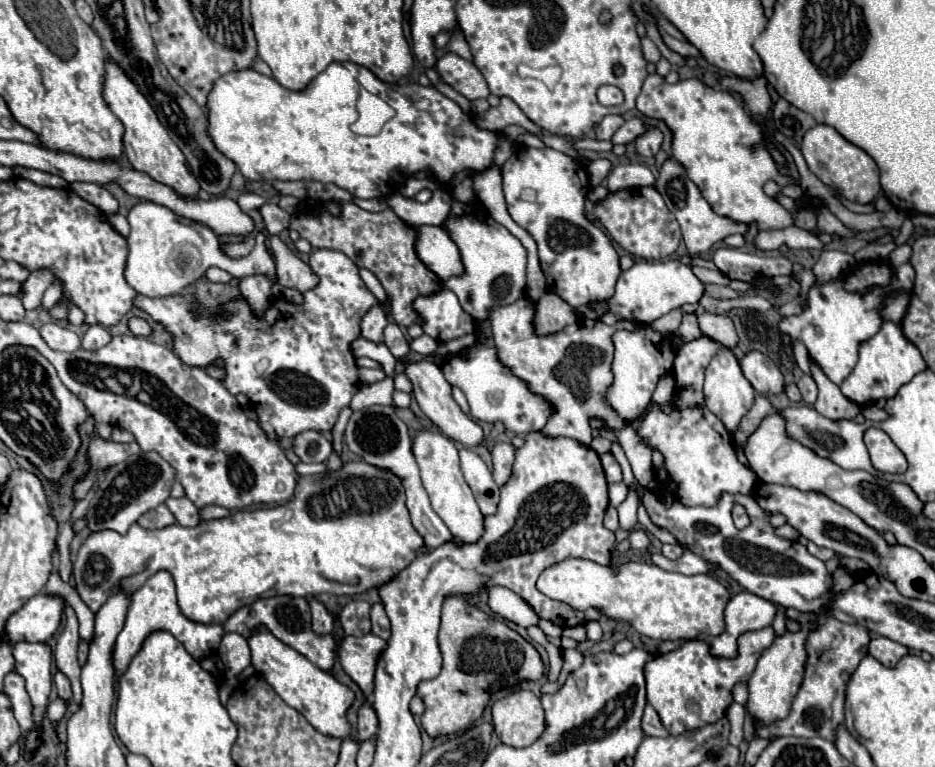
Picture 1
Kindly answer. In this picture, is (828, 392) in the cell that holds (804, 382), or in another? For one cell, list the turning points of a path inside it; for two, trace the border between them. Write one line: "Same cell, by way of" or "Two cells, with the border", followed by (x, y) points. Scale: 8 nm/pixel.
Two cells, with the border (810, 373), (811, 378), (813, 378), (818, 388), (817, 401), (812, 406)

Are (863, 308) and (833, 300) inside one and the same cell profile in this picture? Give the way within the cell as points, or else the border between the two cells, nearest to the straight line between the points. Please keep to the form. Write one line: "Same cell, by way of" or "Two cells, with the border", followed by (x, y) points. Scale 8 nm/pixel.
Same cell, by way of (848, 303)

